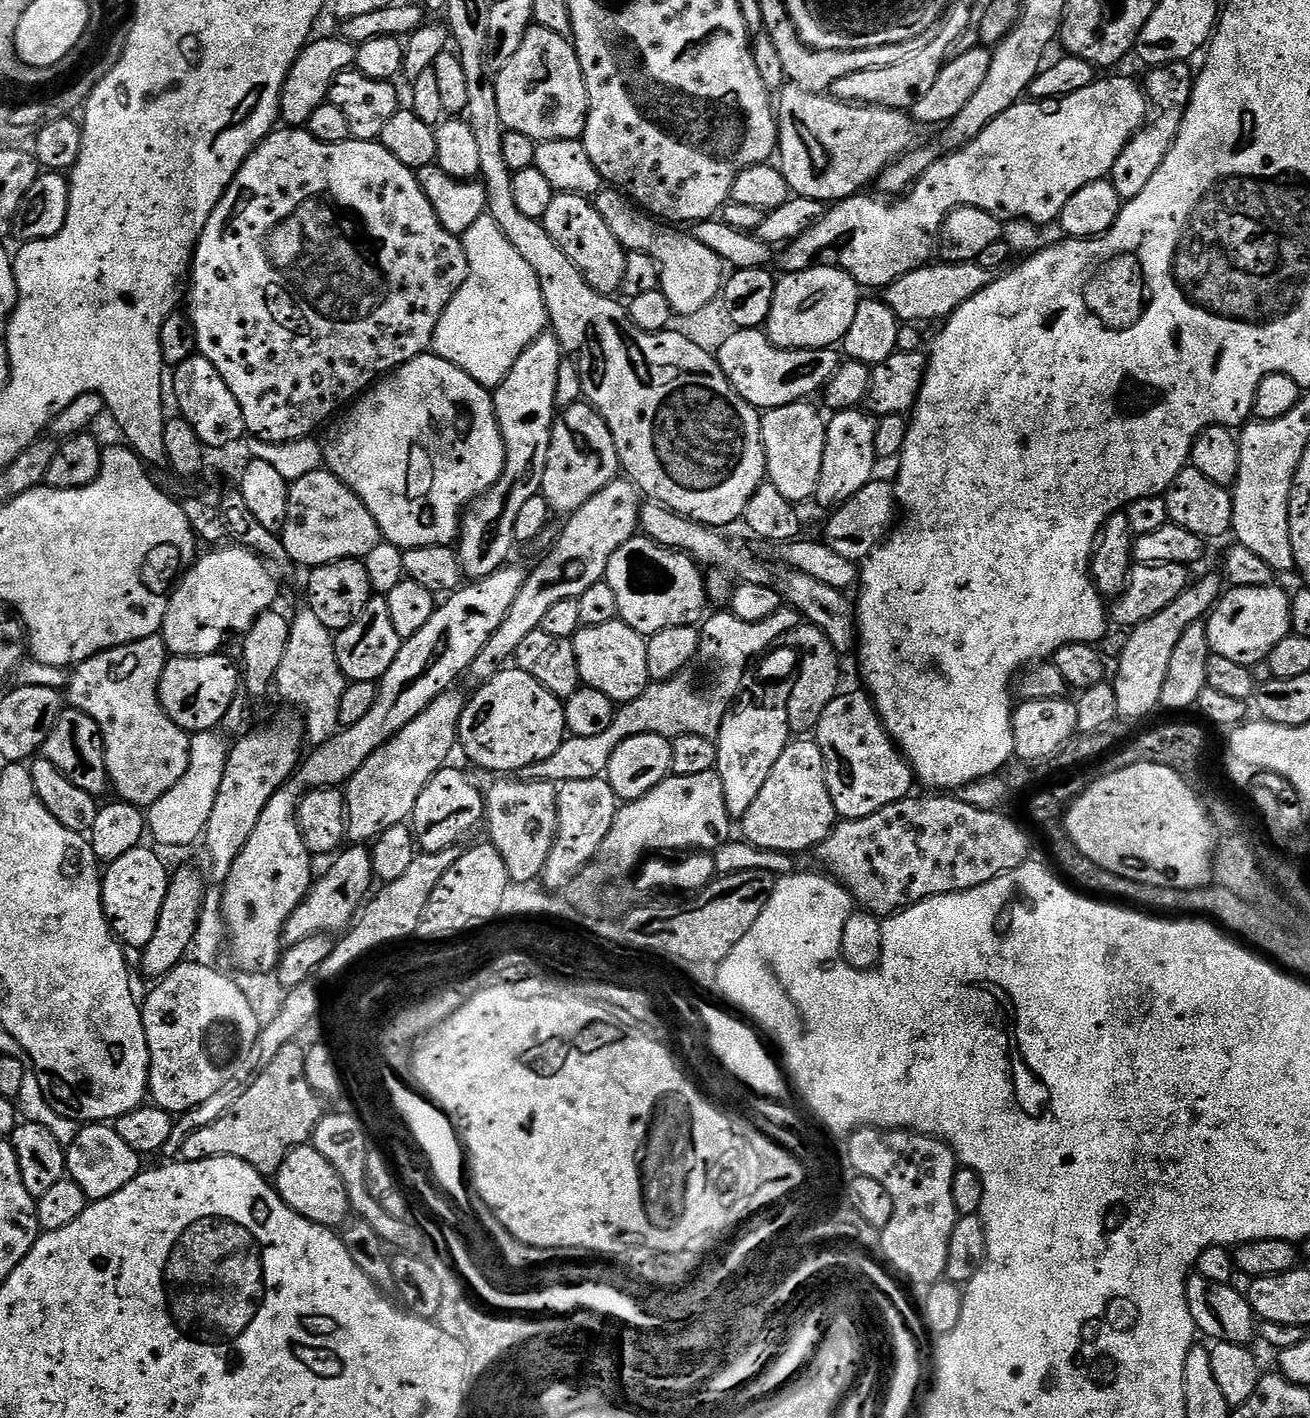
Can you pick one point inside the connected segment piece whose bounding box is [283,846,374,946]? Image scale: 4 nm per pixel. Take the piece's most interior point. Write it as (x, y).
(332, 903)

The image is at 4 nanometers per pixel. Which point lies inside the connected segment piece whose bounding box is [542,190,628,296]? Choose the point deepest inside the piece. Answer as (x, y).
(573, 221)

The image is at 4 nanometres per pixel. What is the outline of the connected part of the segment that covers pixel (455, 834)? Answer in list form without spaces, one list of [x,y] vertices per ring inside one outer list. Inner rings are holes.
[[[445,766],[430,778],[426,790],[418,794],[418,802],[414,802],[414,810],[410,817],[412,835],[415,836],[420,852],[437,852],[457,847],[467,832],[476,828],[476,823],[484,820],[484,798],[481,789],[476,789],[468,781],[464,772],[453,766]]]

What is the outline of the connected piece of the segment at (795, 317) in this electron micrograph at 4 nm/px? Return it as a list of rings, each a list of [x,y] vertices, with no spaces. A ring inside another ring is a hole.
[[[811,268],[781,275],[776,282],[774,306],[768,315],[769,340],[779,348],[831,348],[839,345],[854,322],[861,289],[840,268]]]

